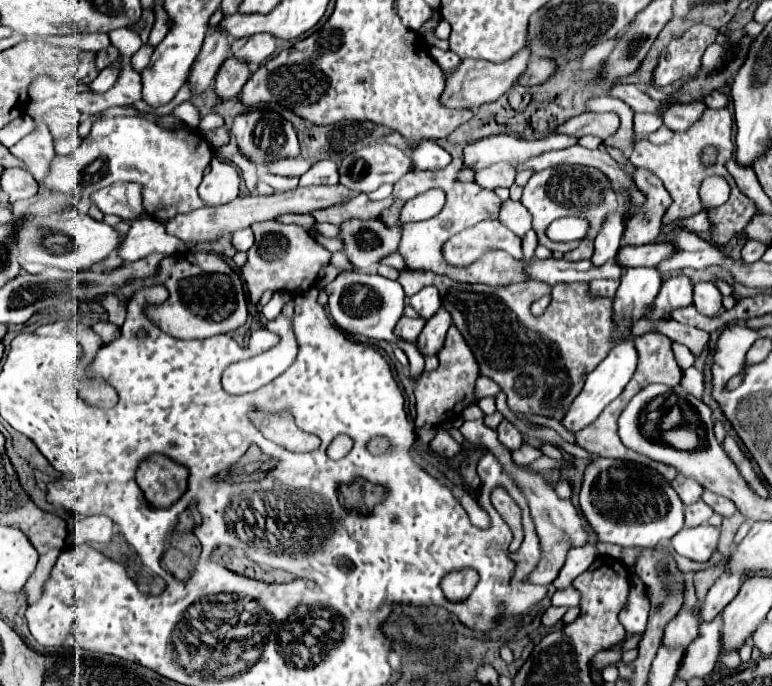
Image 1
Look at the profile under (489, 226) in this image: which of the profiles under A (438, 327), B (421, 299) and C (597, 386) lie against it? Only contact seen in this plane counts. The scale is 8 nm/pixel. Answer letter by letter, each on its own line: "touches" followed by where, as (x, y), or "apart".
A: apart
B: apart
C: apart

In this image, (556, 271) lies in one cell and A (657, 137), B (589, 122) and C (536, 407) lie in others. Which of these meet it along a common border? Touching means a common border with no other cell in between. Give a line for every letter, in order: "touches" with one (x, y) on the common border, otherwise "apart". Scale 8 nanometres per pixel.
A: apart
B: apart
C: touches (570, 282)

